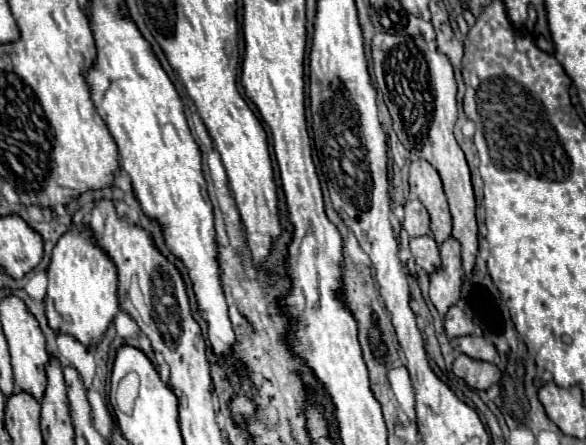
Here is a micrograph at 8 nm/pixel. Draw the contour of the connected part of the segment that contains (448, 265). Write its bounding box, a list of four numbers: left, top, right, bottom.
[430,237,464,317]

